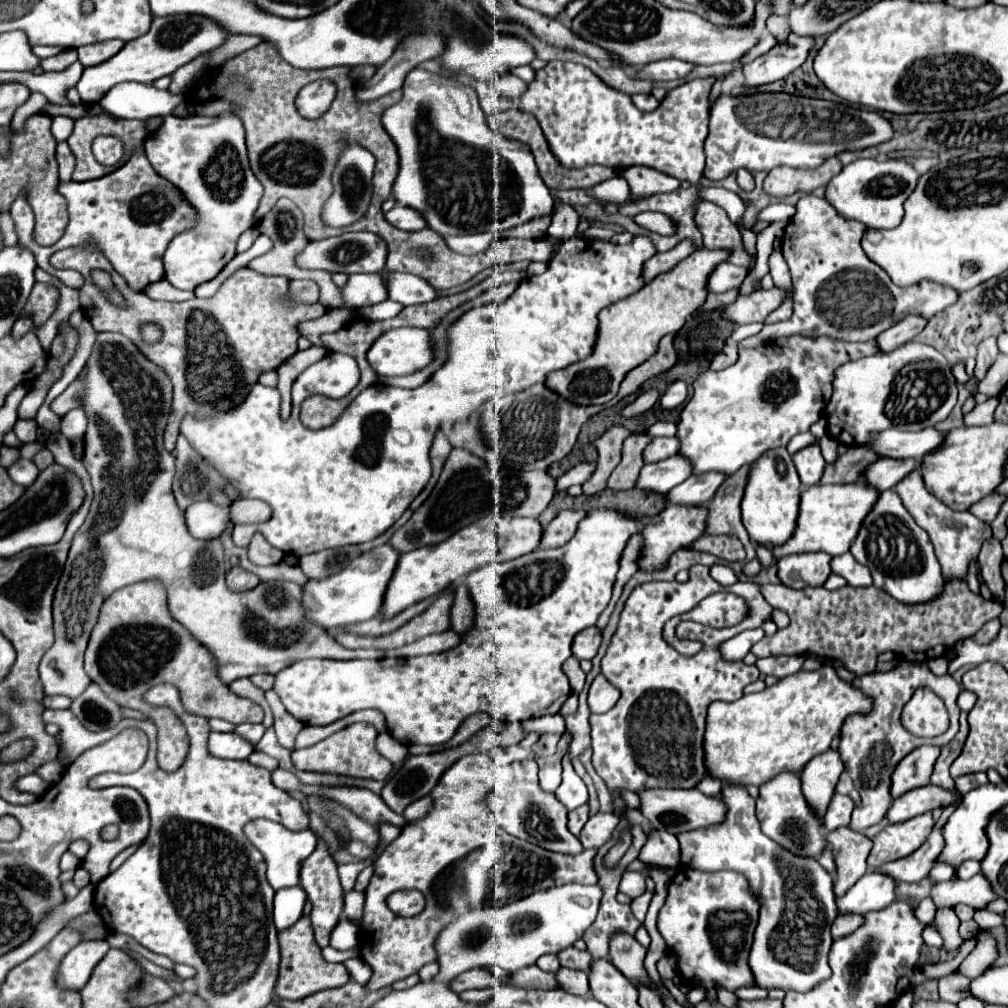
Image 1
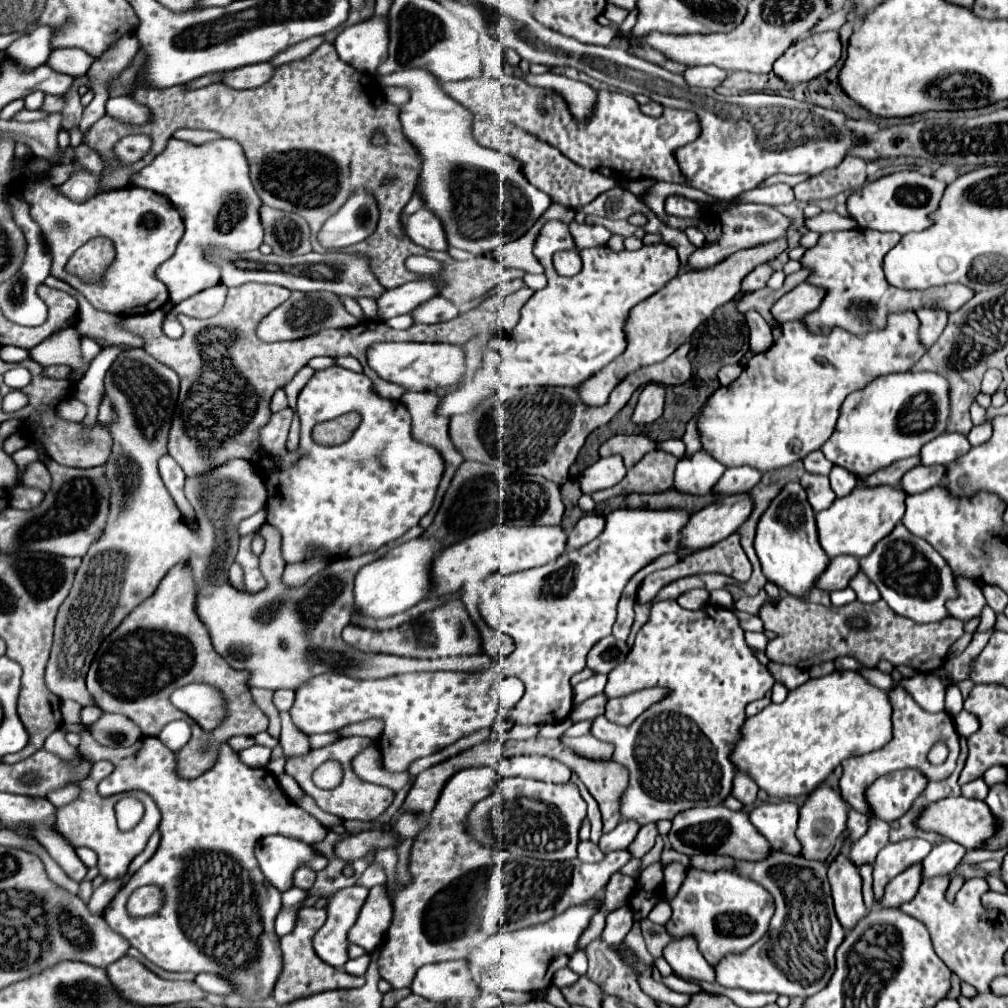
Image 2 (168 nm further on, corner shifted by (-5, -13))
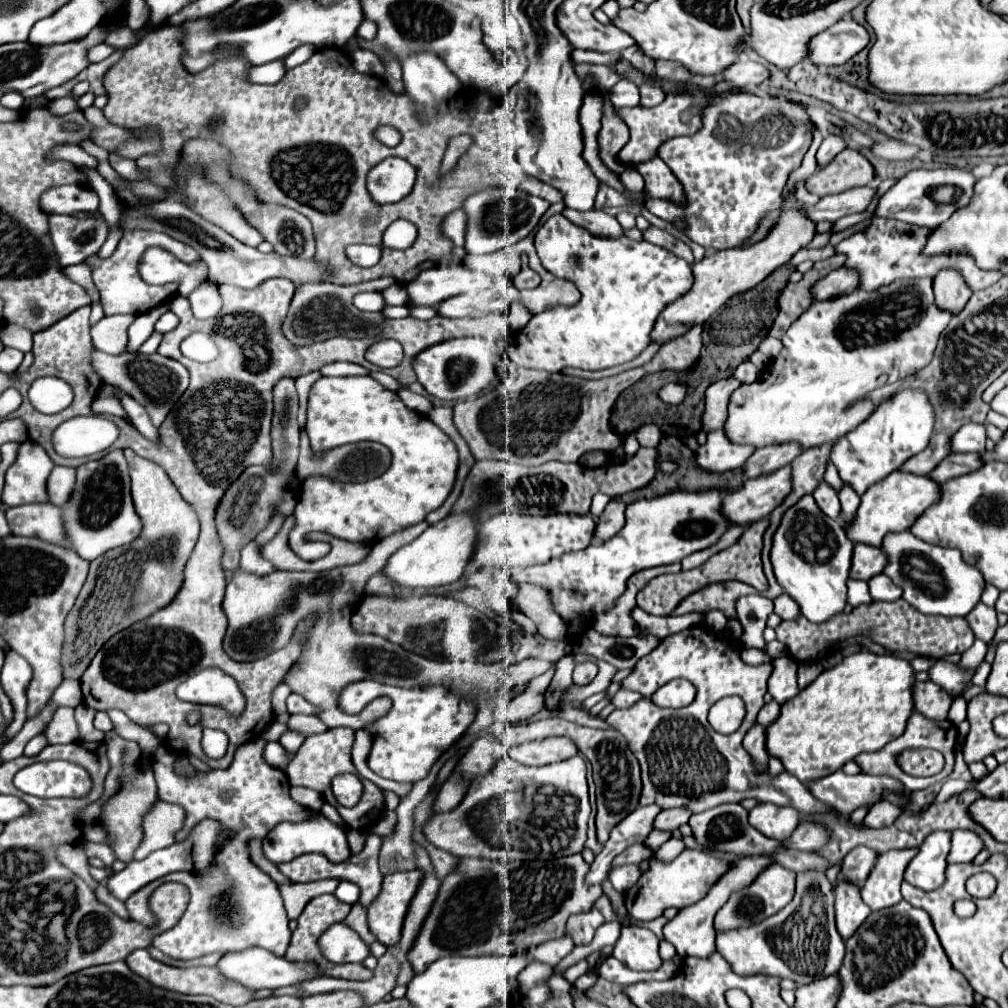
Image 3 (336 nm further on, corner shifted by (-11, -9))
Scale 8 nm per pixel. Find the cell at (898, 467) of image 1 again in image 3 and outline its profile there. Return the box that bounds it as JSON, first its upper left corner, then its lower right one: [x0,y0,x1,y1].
[928,454,980,482]

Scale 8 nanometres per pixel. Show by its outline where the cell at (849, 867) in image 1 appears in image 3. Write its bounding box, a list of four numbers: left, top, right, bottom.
[836,878,870,940]

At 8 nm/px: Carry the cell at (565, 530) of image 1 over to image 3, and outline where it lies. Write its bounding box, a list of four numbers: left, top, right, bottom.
[594,500,626,540]

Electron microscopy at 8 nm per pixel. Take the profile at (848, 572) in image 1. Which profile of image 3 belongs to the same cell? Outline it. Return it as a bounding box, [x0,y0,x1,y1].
[868,574,902,602]

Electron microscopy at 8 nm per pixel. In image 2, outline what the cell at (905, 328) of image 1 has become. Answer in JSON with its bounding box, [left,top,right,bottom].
[916,308,948,348]

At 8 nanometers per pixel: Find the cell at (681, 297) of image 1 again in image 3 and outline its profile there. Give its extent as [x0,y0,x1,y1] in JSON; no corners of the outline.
[650,198,816,344]

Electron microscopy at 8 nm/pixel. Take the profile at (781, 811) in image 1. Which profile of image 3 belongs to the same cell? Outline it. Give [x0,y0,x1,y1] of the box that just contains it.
[750,804,800,840]

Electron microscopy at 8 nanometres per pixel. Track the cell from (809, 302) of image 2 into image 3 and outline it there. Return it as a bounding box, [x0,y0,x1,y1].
[810,268,856,302]

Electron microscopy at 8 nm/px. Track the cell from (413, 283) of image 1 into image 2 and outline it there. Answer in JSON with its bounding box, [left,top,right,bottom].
[412,296,460,324]

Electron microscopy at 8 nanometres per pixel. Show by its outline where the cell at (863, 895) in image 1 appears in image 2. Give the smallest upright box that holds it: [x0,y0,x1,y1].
[880,862,922,908]

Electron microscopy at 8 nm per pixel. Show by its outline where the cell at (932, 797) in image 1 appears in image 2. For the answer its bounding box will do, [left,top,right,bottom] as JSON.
[918,796,998,850]

